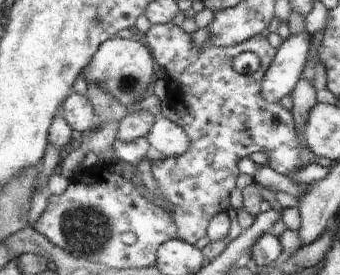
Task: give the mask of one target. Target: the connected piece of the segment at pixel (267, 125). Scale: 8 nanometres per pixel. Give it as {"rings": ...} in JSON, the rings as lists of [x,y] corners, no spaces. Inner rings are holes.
{"rings":[[[171,22],[166,24],[151,24],[148,31],[146,31],[144,37],[144,41],[146,41],[146,45],[149,46],[149,49],[152,51],[153,59],[158,63],[158,68],[161,72],[161,76],[165,80],[166,84],[166,102],[168,104],[168,107],[174,111],[176,115],[178,115],[178,123],[175,125],[183,130],[183,133],[186,135],[186,140],[188,141],[189,147],[182,153],[181,155],[153,161],[150,166],[150,172],[152,172],[152,178],[154,178],[154,182],[156,184],[156,187],[158,188],[158,194],[153,195],[154,201],[158,201],[160,204],[167,204],[169,206],[169,210],[165,210],[166,214],[169,214],[169,217],[172,218],[173,225],[177,229],[177,239],[188,242],[189,245],[194,246],[198,239],[201,237],[204,237],[206,227],[208,226],[209,220],[218,213],[224,212],[226,213],[229,209],[229,195],[232,189],[235,188],[235,182],[237,179],[237,176],[239,175],[237,163],[240,159],[243,157],[249,156],[254,151],[260,151],[260,150],[266,150],[269,156],[268,165],[272,167],[272,169],[282,175],[287,175],[288,173],[291,173],[293,170],[298,170],[299,168],[303,168],[305,166],[308,166],[309,164],[312,164],[317,159],[316,156],[314,156],[304,144],[300,144],[298,137],[297,137],[297,131],[294,128],[292,117],[290,116],[290,113],[282,108],[282,106],[277,103],[267,103],[264,102],[261,99],[261,96],[259,95],[260,90],[260,83],[262,80],[262,77],[264,76],[264,73],[266,72],[266,69],[270,66],[270,63],[272,62],[273,56],[276,54],[276,49],[272,48],[268,43],[267,39],[260,37],[260,35],[256,35],[255,37],[252,37],[251,39],[248,39],[247,41],[241,42],[240,44],[234,44],[233,46],[226,46],[224,48],[220,48],[214,45],[211,45],[210,43],[206,42],[200,45],[194,45],[192,43],[192,37],[188,33],[185,33],[181,27],[176,27],[176,25],[172,25]],[[243,52],[251,52],[258,57],[258,60],[260,61],[260,67],[258,67],[258,71],[254,74],[238,74],[234,72],[234,69],[232,69],[232,59],[236,58],[236,55],[239,55]]]}

